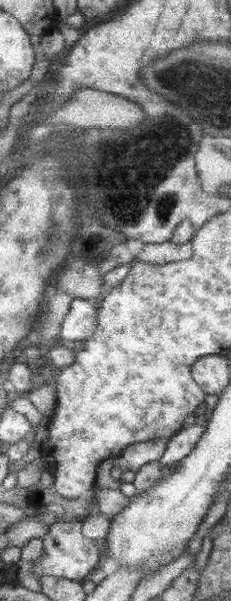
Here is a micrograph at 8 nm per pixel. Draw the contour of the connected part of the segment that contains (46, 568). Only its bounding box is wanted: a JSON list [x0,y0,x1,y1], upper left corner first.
[32,520,99,582]

